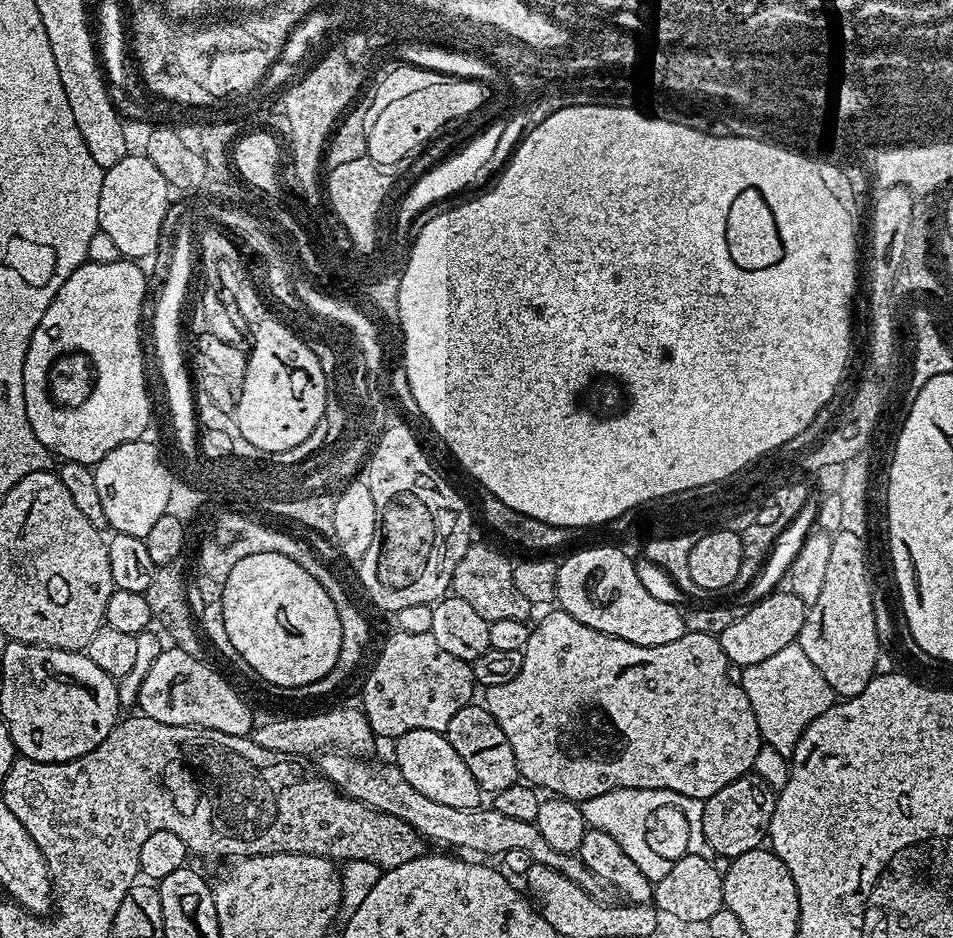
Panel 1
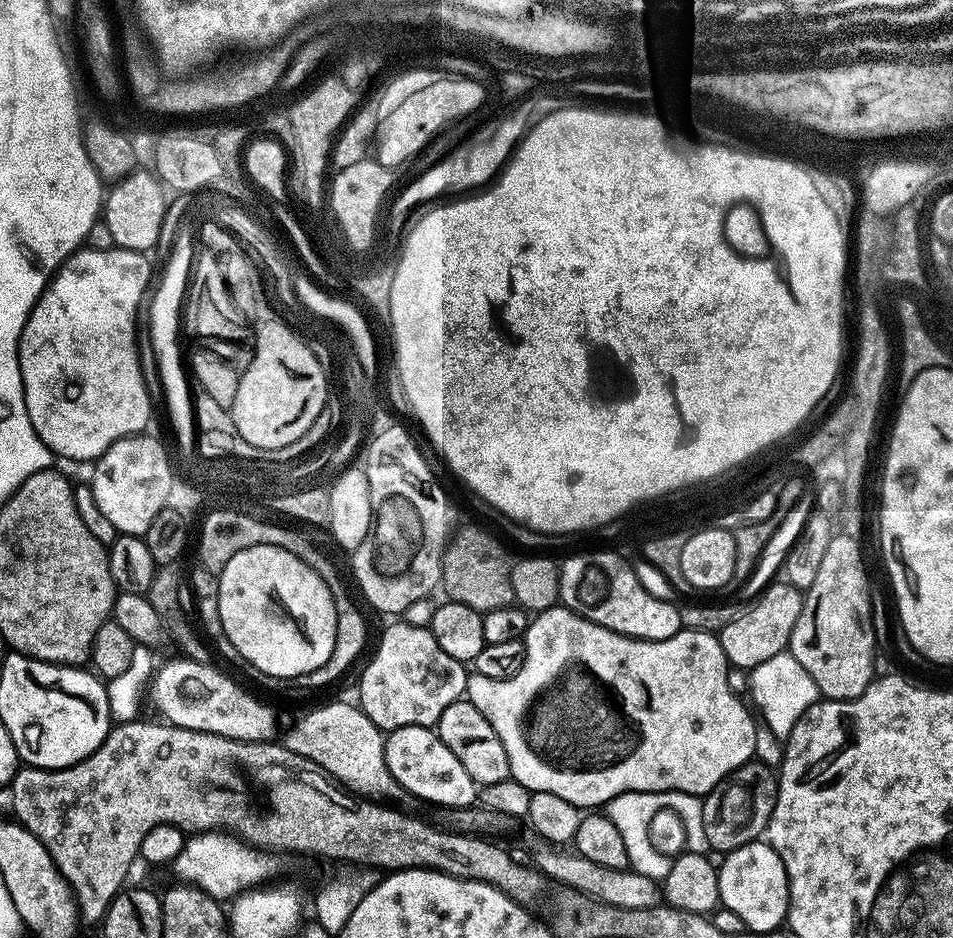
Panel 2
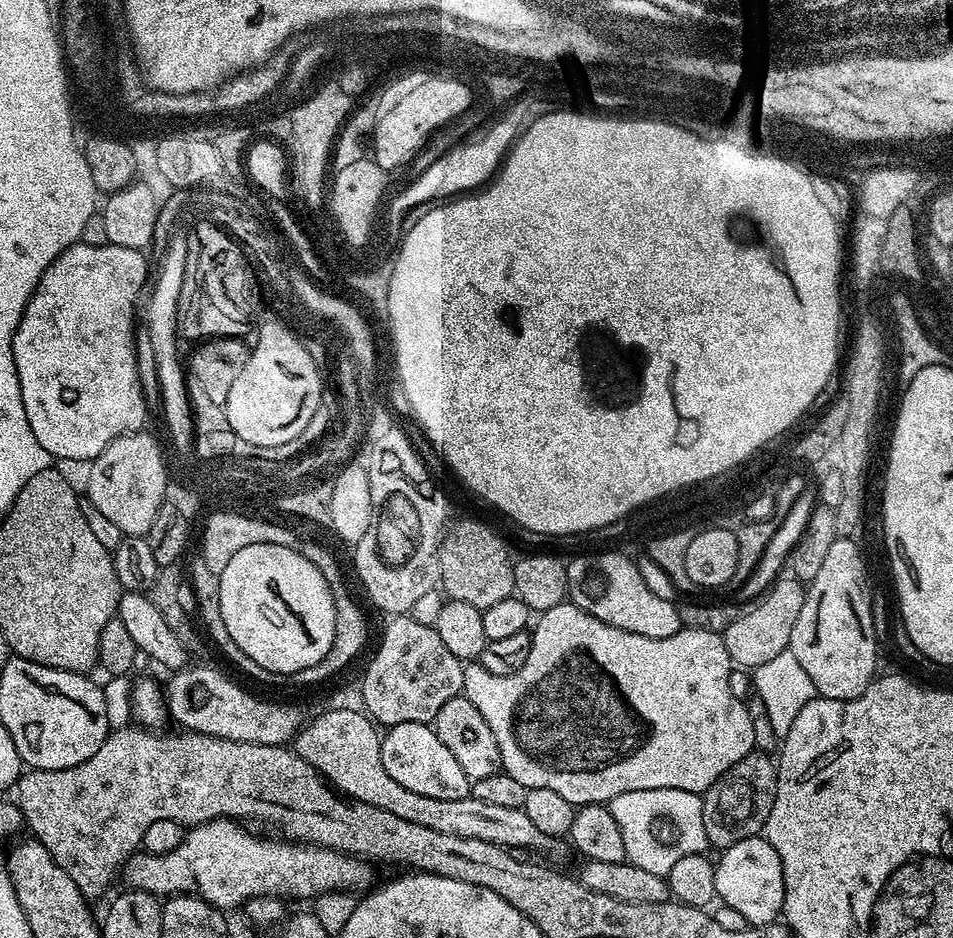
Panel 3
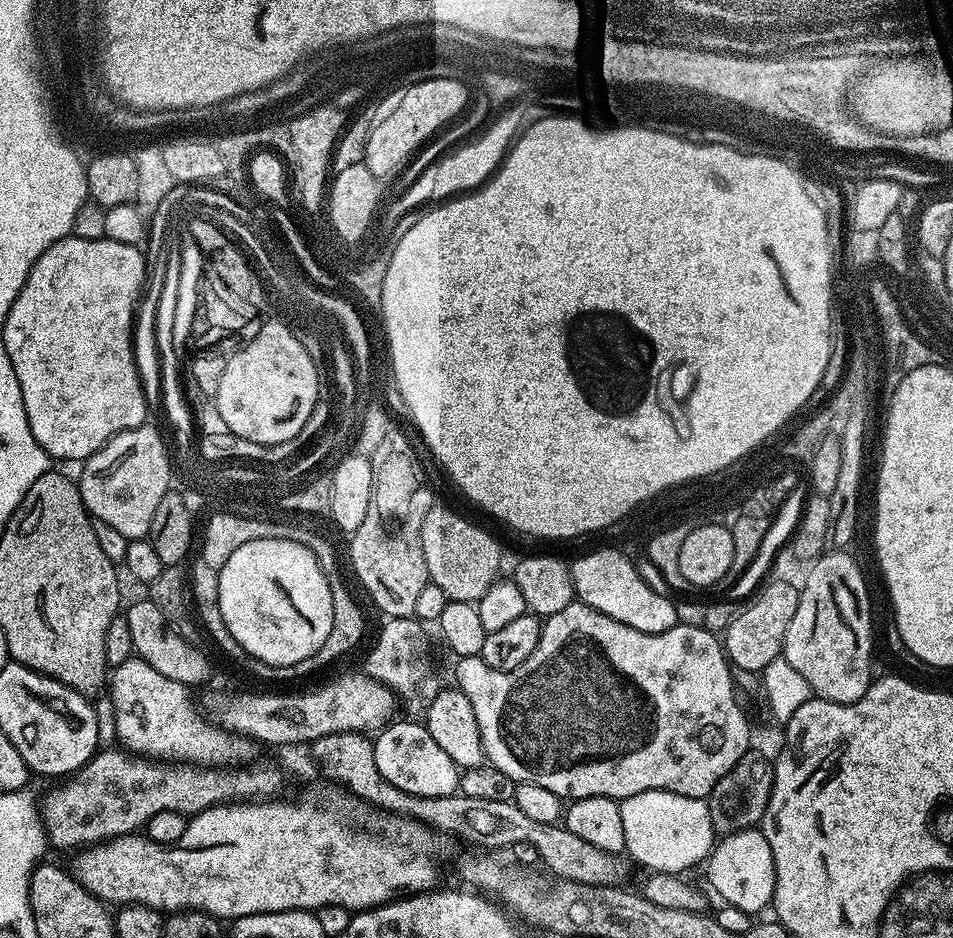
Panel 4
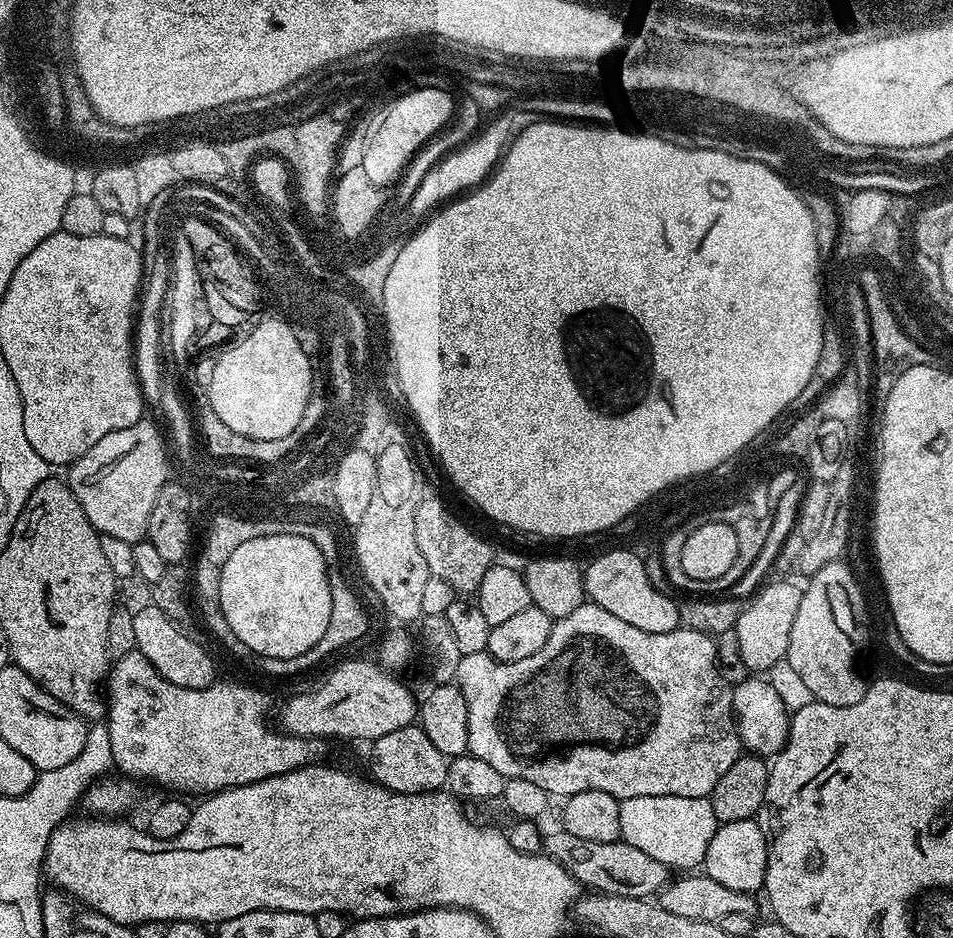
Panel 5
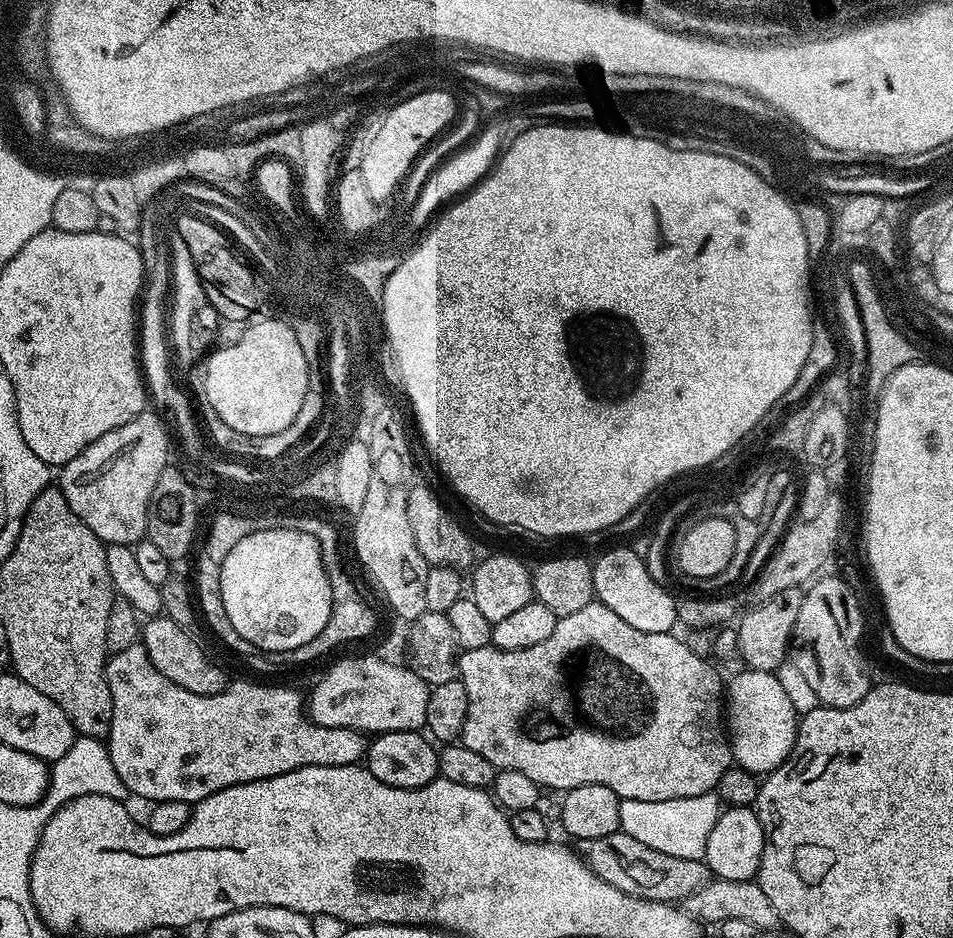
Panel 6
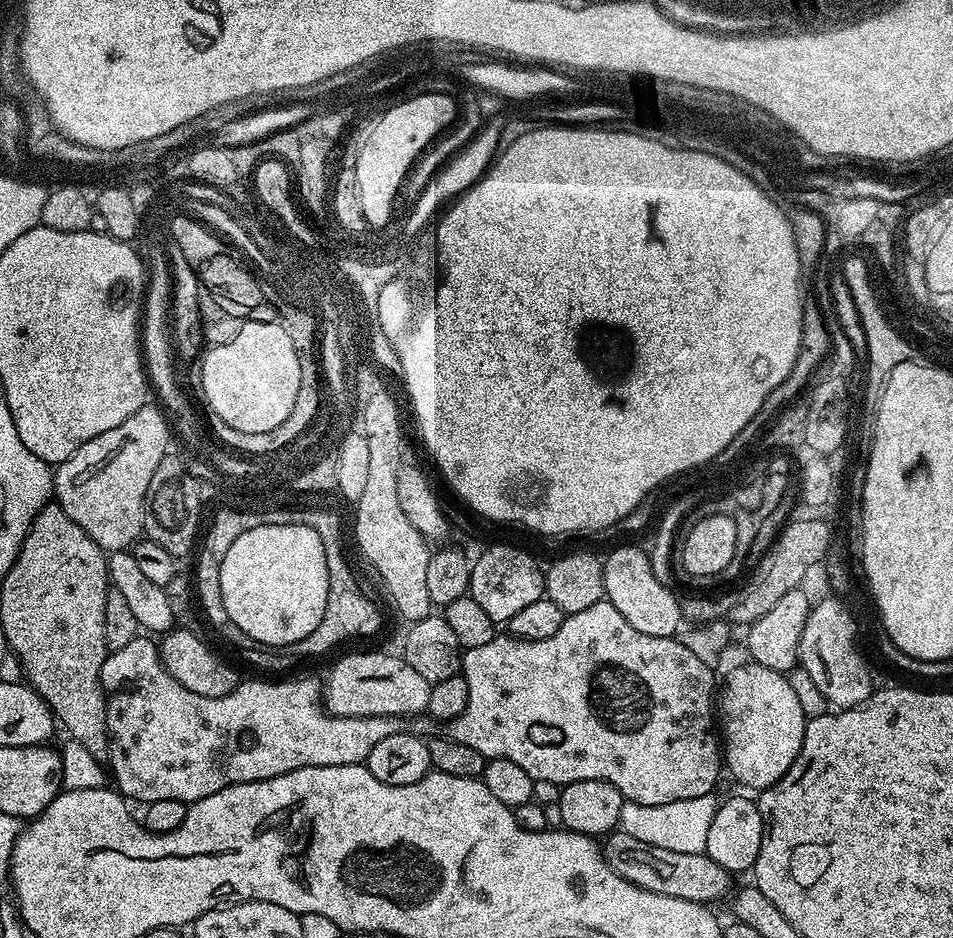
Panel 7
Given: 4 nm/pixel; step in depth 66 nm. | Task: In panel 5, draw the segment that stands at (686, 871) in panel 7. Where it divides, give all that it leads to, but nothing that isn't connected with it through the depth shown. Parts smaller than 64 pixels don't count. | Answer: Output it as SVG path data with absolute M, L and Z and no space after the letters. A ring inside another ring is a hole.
M563 830L549 831L544 838L544 852L551 860L562 865L576 879L577 884L596 894L643 900L655 897L670 880L670 869L666 865L650 858L650 854L642 854L638 846L630 846L621 839L614 842L590 842L587 838L578 838Z

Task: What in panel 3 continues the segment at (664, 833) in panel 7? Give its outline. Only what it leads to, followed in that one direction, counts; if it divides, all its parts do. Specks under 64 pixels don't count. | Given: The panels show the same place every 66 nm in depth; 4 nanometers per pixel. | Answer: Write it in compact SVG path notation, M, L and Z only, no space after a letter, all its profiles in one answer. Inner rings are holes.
M677 788L630 790L626 794L615 796L608 801L607 806L614 814L614 822L618 822L618 830L622 830L622 842L626 842L627 863L642 866L642 870L650 870L650 874L667 877L671 867L684 855L698 855L709 851L706 827L703 826L701 793ZM660 819L672 823L672 828L676 831L676 841L673 844L663 844L652 833L652 827Z

